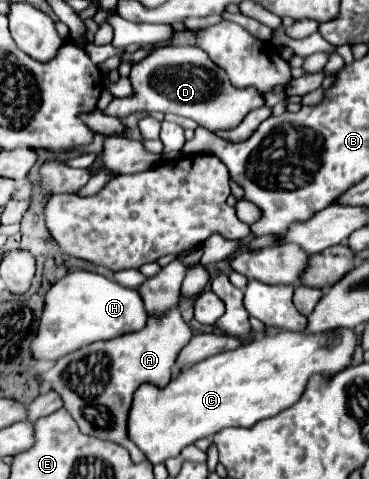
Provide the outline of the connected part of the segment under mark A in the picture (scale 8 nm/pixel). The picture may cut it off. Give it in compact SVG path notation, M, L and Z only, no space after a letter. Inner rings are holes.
M179 310L167 312L163 318L149 316L149 324L129 336L93 342L77 352L63 356L49 372L39 378L51 382L53 390L65 402L65 408L79 424L81 432L99 440L109 440L125 446L131 454L133 462L143 462L145 454L129 440L127 434L127 418L133 404L133 394L141 384L153 384L157 388L165 388L173 376L173 364L181 348L191 340L191 328L181 318ZM111 360L113 360L113 376L111 376ZM99 406L107 410L99 410Z

